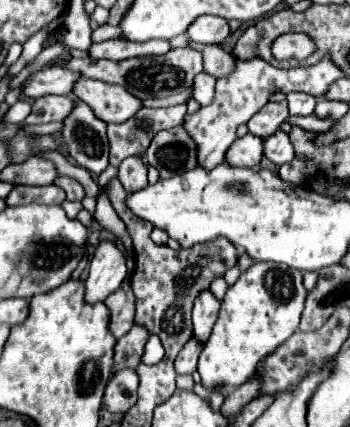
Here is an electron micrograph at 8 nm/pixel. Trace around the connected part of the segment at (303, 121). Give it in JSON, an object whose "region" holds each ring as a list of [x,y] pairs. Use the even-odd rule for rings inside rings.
{"region":[[[310,114],[310,116],[290,116],[288,122],[290,122],[290,126],[298,126],[298,128],[304,128],[310,132],[320,132],[320,130],[328,128],[334,120],[320,120],[318,116]]]}

